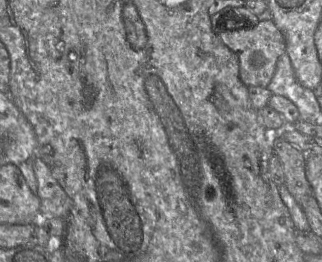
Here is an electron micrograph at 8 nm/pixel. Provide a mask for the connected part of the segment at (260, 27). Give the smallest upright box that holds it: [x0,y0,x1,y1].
[216,21,286,87]

